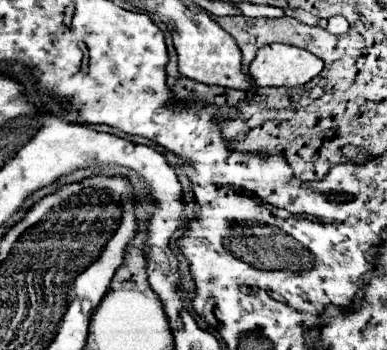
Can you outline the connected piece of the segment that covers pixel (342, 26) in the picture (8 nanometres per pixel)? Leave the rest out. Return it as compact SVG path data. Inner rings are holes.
M334 16L334 18L328 20L326 30L332 32L332 34L346 34L348 32L348 22L342 16Z

